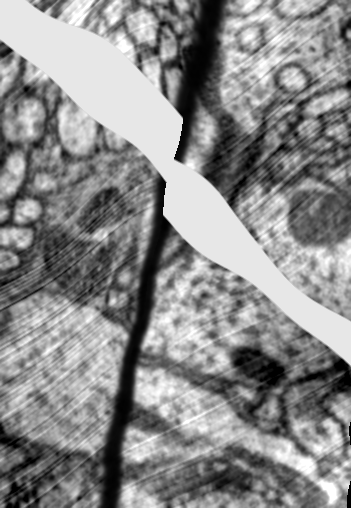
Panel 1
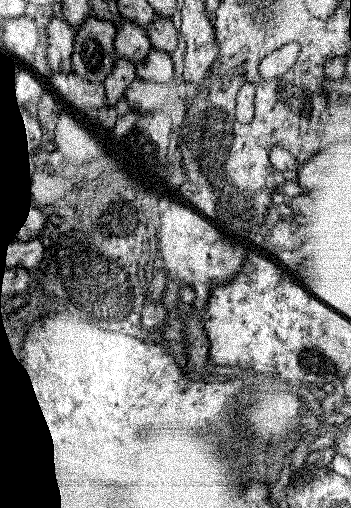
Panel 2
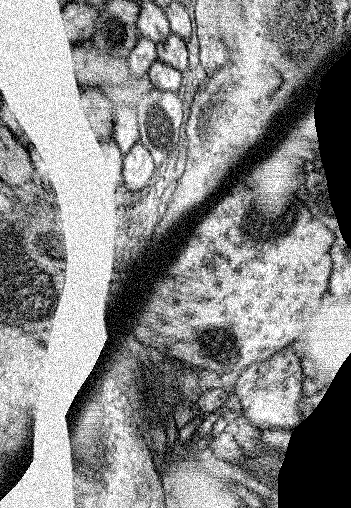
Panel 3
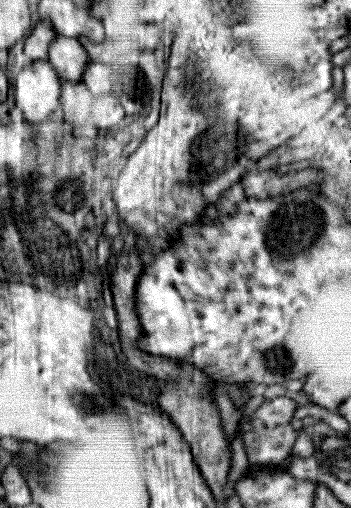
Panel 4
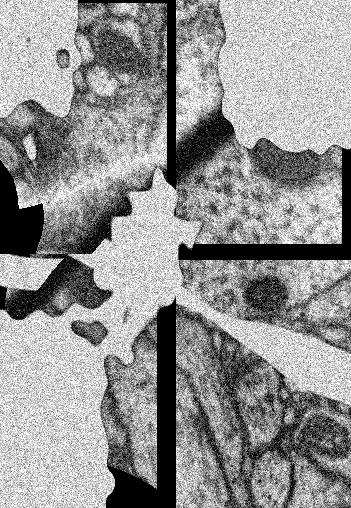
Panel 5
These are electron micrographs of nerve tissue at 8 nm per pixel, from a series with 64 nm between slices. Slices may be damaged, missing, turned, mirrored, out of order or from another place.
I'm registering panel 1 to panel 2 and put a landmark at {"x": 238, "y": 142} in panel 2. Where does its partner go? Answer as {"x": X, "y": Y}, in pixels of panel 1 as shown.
{"x": 239, "y": 72}

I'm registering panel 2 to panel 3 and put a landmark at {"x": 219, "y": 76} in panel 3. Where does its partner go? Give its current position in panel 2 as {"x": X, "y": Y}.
{"x": 206, "y": 71}

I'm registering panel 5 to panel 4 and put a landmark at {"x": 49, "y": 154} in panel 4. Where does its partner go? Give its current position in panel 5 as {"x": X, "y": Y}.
{"x": 68, "y": 130}

